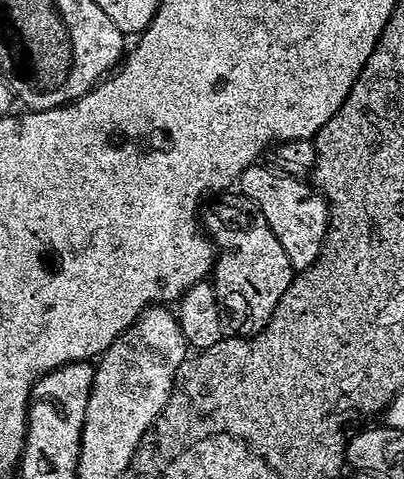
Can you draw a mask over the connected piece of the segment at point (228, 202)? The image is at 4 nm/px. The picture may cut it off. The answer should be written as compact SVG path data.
M219 195L210 202L215 204L207 203L200 220L216 245L212 283L225 331L232 336L255 336L272 318L296 270L284 254L284 246L276 242L264 214L248 197L230 195Z

